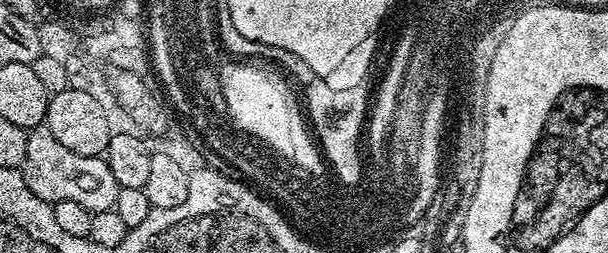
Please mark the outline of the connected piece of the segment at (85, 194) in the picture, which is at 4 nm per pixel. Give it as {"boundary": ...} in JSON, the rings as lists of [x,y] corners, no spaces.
{"boundary":[[[44,127],[30,129],[28,134],[25,160],[21,162],[19,172],[25,179],[25,186],[35,196],[50,203],[79,203],[79,207],[87,207],[92,214],[116,206],[121,186],[115,175],[111,175],[111,167],[105,162],[104,156],[75,155],[75,151],[67,151],[67,147],[63,147],[63,143],[59,143],[59,139],[52,137]]]}

